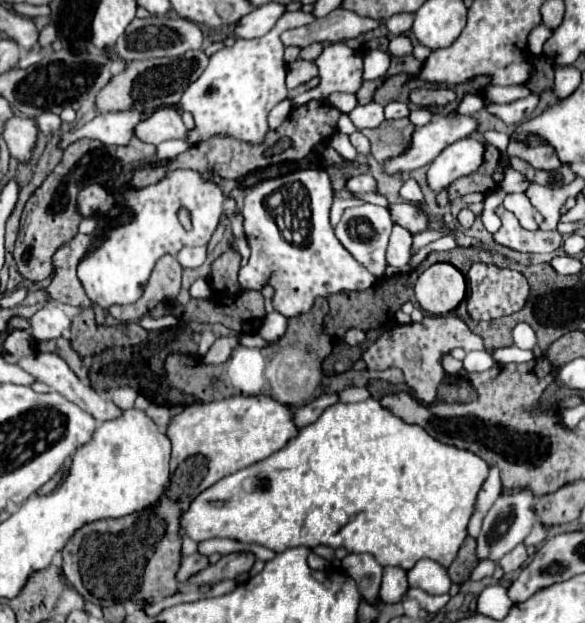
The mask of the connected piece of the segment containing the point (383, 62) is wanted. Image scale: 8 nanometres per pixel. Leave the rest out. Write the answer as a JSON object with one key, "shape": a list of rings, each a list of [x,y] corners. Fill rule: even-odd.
{"shape":[[[382,50],[364,52],[364,80],[376,80],[386,74],[390,66],[390,54]]]}

